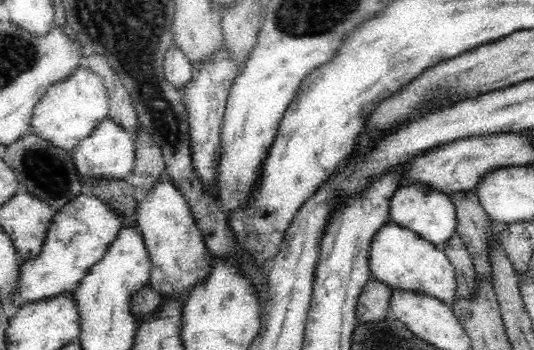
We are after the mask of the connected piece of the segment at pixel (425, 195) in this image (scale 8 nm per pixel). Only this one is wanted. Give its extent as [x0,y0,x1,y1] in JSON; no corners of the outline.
[389,185,457,246]

